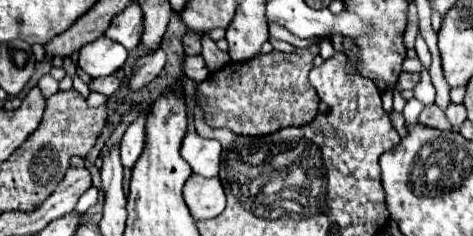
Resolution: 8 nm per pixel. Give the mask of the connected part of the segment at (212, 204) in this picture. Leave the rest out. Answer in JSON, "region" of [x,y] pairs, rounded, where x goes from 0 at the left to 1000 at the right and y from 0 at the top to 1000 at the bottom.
{"region":[[[406,742],[389,784],[389,860],[410,928],[444,928],[478,877],[478,826],[461,750]]]}

